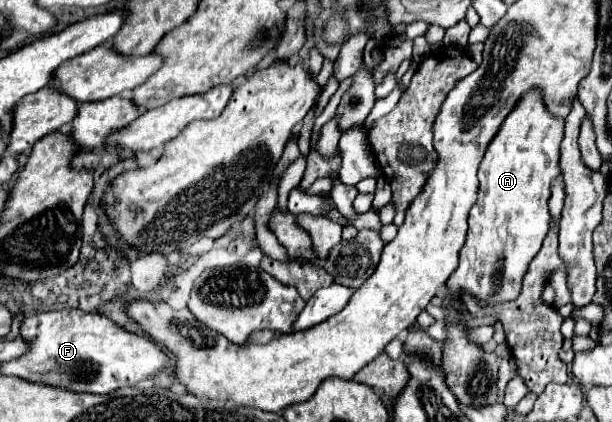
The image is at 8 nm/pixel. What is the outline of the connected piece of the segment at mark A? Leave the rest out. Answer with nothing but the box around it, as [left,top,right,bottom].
[446,92,564,302]

